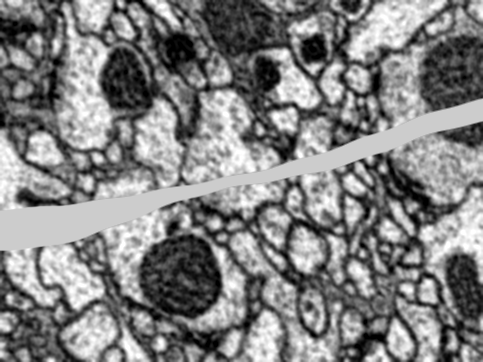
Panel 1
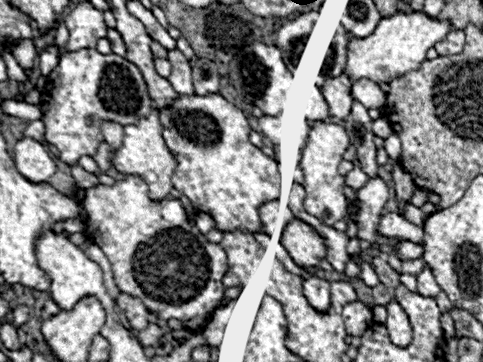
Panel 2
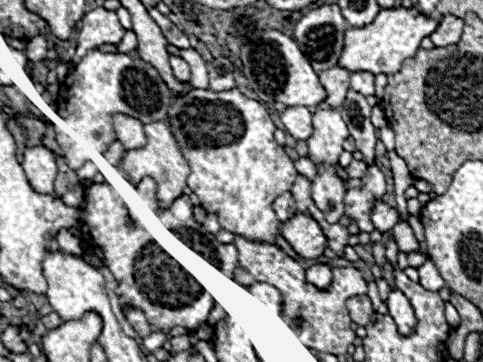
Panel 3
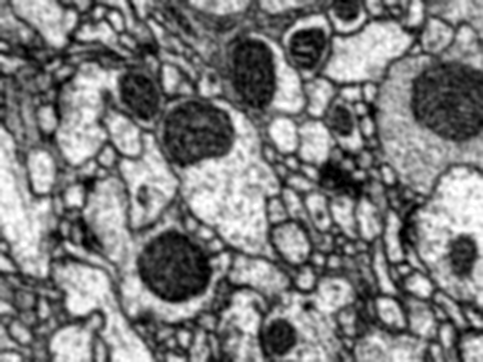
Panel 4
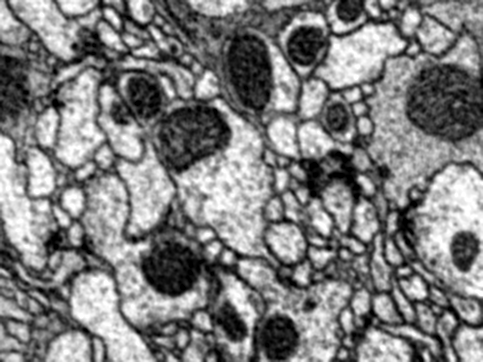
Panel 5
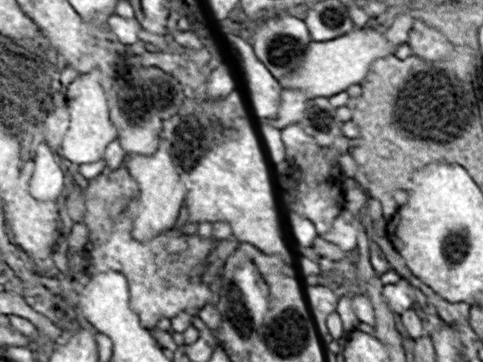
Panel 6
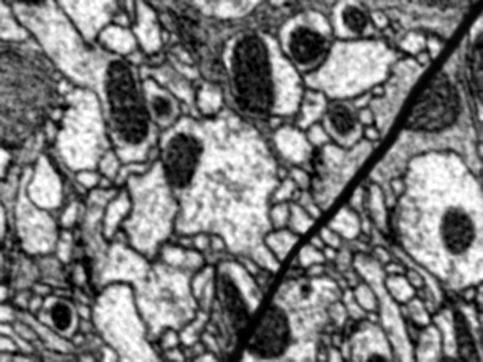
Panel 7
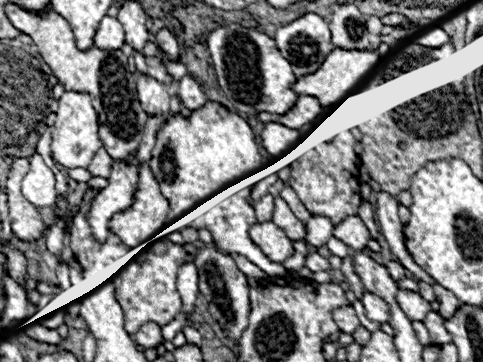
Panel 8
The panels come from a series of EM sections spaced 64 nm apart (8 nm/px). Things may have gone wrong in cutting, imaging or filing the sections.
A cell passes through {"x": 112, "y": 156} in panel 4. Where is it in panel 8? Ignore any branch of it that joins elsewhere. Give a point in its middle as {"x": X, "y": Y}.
{"x": 101, "y": 167}

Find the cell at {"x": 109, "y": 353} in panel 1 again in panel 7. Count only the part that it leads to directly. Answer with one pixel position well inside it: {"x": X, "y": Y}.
{"x": 109, "y": 358}

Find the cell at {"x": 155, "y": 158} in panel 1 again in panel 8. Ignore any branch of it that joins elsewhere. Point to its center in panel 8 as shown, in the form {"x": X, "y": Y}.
{"x": 141, "y": 225}

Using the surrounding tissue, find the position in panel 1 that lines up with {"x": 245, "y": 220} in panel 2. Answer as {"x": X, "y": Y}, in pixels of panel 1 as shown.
{"x": 249, "y": 225}

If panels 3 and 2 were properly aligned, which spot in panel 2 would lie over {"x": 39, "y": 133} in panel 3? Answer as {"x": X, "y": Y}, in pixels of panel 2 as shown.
{"x": 28, "y": 128}

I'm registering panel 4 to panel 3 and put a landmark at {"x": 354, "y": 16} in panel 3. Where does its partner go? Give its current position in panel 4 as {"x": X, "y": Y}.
{"x": 344, "y": 24}

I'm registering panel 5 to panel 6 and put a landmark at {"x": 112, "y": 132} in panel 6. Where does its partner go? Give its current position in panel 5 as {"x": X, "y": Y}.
{"x": 100, "y": 137}

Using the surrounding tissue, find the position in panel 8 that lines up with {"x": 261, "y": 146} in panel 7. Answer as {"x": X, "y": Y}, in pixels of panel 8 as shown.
{"x": 253, "y": 142}

